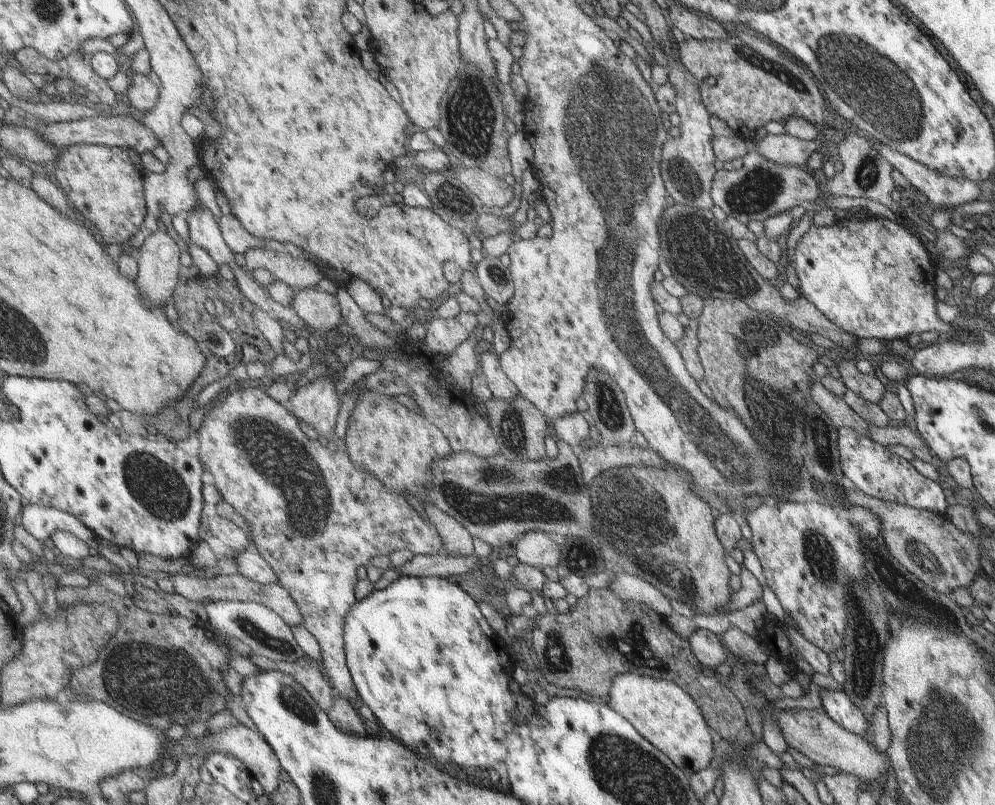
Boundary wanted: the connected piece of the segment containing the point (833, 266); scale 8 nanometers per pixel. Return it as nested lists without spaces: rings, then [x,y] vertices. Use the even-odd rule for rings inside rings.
[[[876,216],[862,222],[847,218],[834,226],[812,225],[794,246],[792,262],[796,260],[796,276],[803,296],[840,329],[858,338],[904,343],[912,332],[938,330],[953,334],[957,330],[957,324],[943,322],[938,316],[934,286],[936,266],[922,243],[898,222]]]

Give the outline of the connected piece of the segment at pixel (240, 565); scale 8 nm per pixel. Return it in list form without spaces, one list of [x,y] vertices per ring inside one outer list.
[[[254,544],[249,549],[235,555],[236,568],[238,573],[244,574],[246,578],[251,578],[260,584],[272,584],[280,582],[278,574],[260,554],[258,547]]]

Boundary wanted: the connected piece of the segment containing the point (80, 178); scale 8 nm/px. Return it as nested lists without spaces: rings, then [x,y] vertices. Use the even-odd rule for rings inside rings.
[[[75,144],[61,152],[54,174],[79,212],[82,212],[86,220],[90,221],[100,231],[102,238],[108,244],[126,244],[146,224],[148,204],[144,179],[150,175],[145,170],[136,168],[130,159],[128,149],[122,146]]]

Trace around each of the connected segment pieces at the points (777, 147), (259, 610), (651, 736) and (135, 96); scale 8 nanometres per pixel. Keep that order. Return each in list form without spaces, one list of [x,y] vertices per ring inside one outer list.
[[[768,133],[761,142],[754,141],[754,144],[757,152],[776,164],[805,167],[811,154],[817,149],[823,150],[825,139],[824,136],[816,141],[804,141],[788,133]]]
[[[212,601],[207,607],[208,621],[218,632],[231,638],[238,638],[252,646],[258,654],[276,662],[293,663],[303,659],[306,652],[298,644],[292,626],[272,607],[259,602]]]
[[[624,672],[612,682],[608,700],[612,710],[633,723],[652,746],[663,751],[680,770],[686,774],[699,773],[710,766],[712,760],[712,738],[707,719],[703,717],[698,703],[675,682],[666,679]]]
[[[131,73],[132,82],[127,92],[132,106],[144,114],[154,112],[160,95],[162,94],[162,86],[153,74]]]

